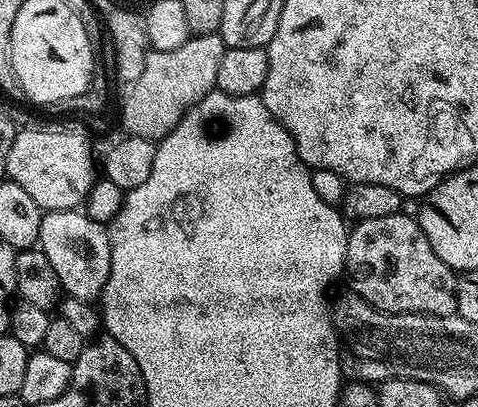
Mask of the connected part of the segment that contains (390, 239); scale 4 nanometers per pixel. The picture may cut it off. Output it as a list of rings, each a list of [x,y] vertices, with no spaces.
[[[400,211],[384,215],[382,219],[355,221],[350,226],[345,266],[346,278],[351,279],[350,292],[363,297],[373,308],[383,313],[428,313],[434,317],[450,317],[457,307],[456,270],[437,259],[437,253],[433,247],[429,247],[429,239],[425,239],[425,231],[421,231],[418,220],[405,214]]]

